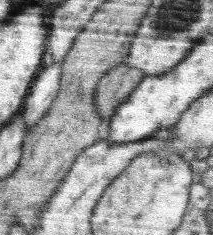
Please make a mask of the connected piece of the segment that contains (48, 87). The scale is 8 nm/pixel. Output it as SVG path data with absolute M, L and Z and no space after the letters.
M52 63L45 68L31 90L27 107L23 115L29 125L29 131L51 111L57 96L61 93L61 79L64 63Z

